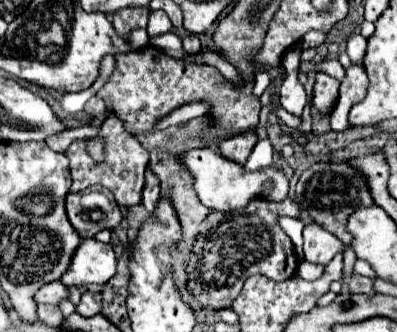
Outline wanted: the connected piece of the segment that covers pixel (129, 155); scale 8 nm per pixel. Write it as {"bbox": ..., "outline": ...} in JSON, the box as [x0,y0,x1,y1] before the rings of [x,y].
{"bbox":[67,115,149,207],"outline":[[[111,115],[99,135],[105,137],[107,147],[105,147],[105,163],[95,163],[87,151],[85,151],[85,141],[77,139],[71,143],[71,147],[67,149],[67,159],[71,161],[71,177],[73,177],[73,185],[71,185],[71,193],[77,193],[89,185],[103,185],[107,189],[111,189],[111,193],[115,195],[115,201],[119,207],[131,207],[131,205],[139,205],[141,203],[141,191],[145,185],[143,173],[149,165],[149,151],[145,147],[141,147],[141,143],[131,135],[125,133],[125,127],[121,125],[121,119],[117,115]]]}

